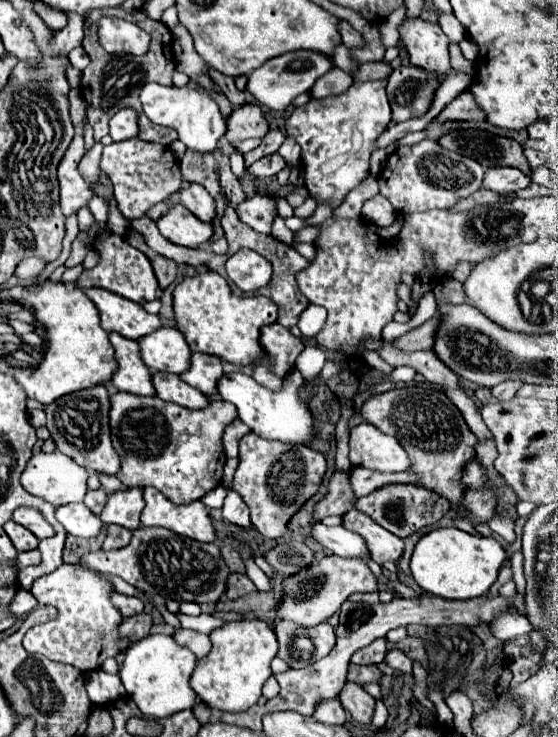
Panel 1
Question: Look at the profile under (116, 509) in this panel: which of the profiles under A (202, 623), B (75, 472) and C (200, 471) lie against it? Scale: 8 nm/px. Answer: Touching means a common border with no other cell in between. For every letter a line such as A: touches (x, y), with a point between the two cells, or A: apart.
A: apart
B: apart
C: touches (133, 486)

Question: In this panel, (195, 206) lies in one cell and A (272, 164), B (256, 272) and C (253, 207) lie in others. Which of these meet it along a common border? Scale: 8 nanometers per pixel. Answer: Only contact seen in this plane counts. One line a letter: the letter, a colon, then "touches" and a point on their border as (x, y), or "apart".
A: apart
B: apart
C: apart

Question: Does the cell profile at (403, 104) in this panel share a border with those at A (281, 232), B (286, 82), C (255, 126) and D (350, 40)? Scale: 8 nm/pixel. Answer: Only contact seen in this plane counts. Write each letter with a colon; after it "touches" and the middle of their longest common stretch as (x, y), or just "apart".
A: apart
B: apart
C: apart
D: apart

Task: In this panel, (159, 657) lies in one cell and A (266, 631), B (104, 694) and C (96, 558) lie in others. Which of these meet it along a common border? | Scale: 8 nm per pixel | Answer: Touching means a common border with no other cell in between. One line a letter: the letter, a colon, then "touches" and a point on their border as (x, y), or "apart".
A: touches (189, 681)
B: touches (122, 683)
C: apart

